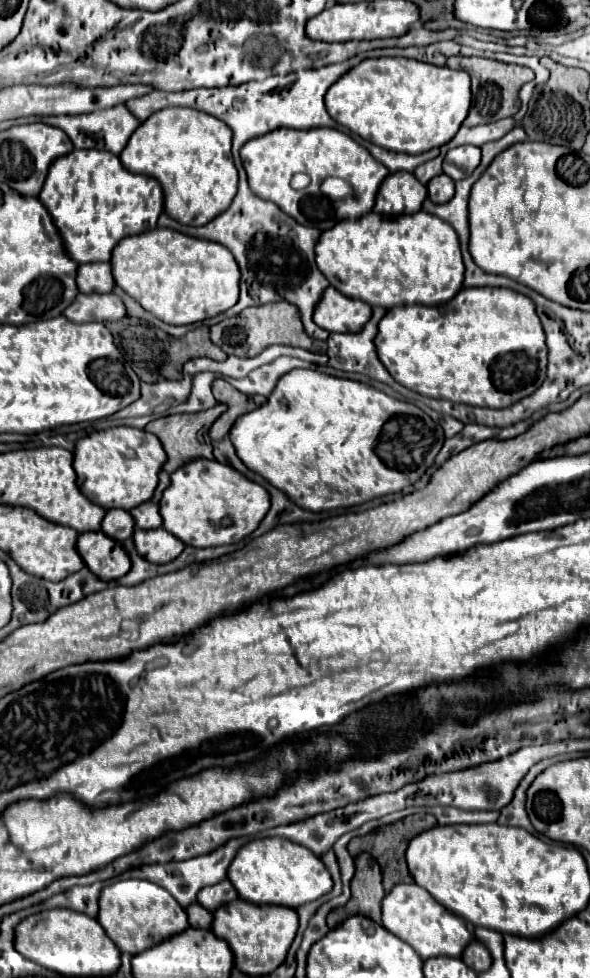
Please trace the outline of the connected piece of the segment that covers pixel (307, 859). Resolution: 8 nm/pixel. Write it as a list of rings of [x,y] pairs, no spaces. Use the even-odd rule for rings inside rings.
[[[279,837],[255,839],[243,845],[229,867],[227,877],[235,885],[241,899],[257,905],[285,905],[297,909],[333,889],[333,879],[315,853],[303,845],[295,845],[289,839]]]

